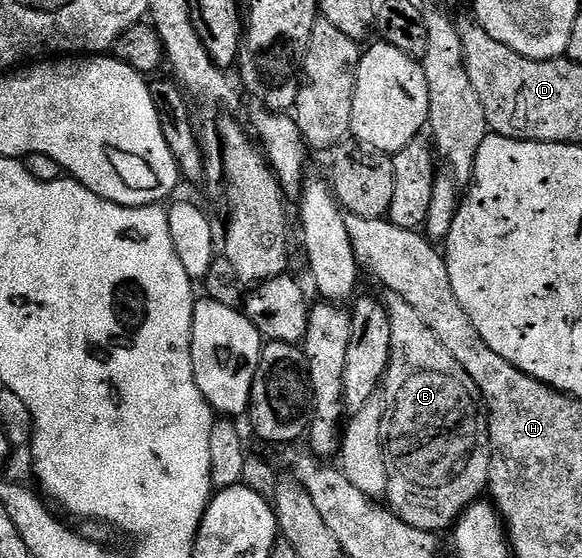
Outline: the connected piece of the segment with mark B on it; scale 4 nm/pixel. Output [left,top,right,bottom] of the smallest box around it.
[380,294,490,533]

